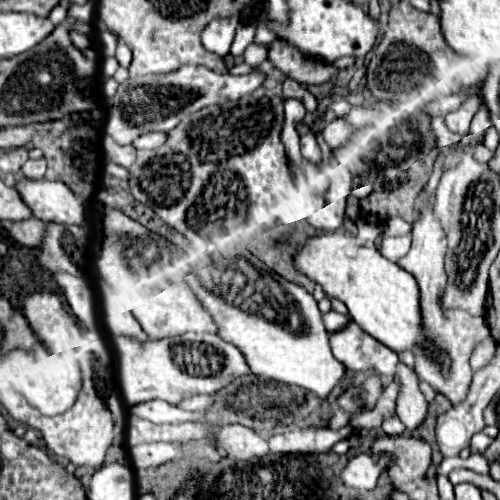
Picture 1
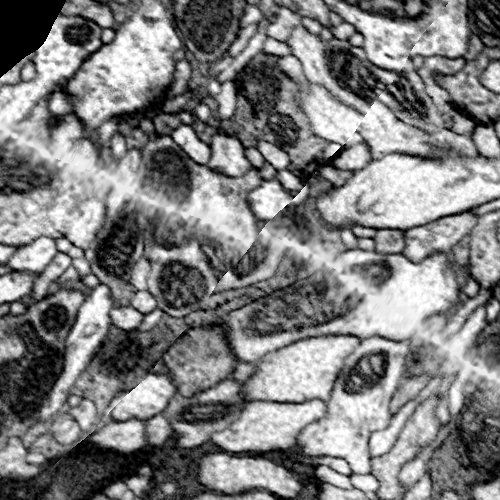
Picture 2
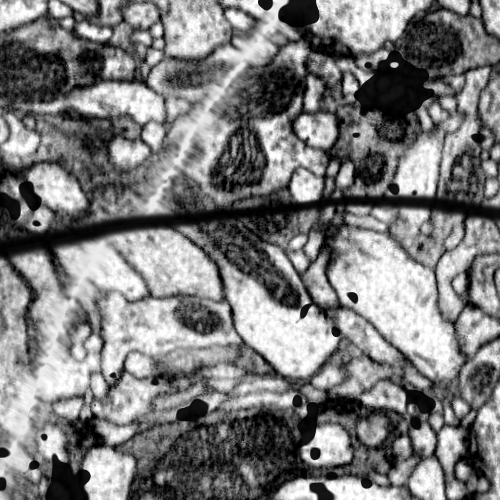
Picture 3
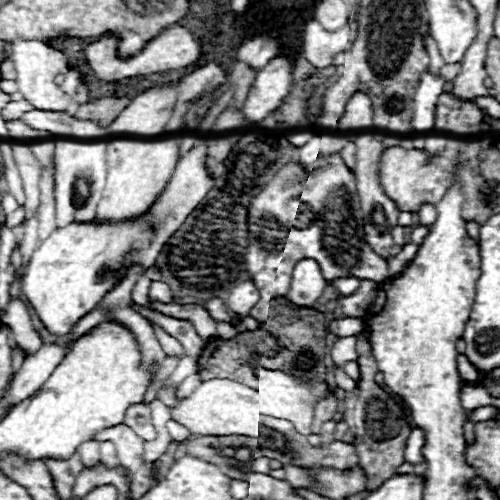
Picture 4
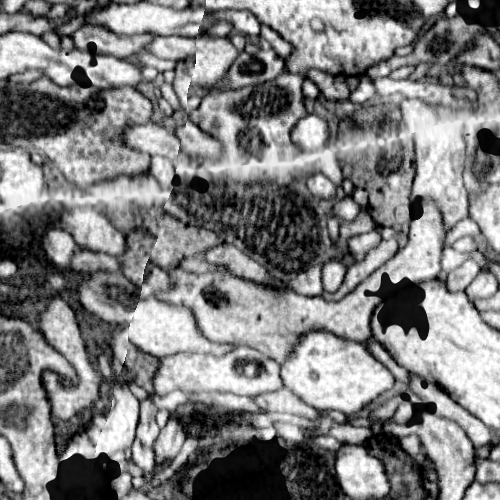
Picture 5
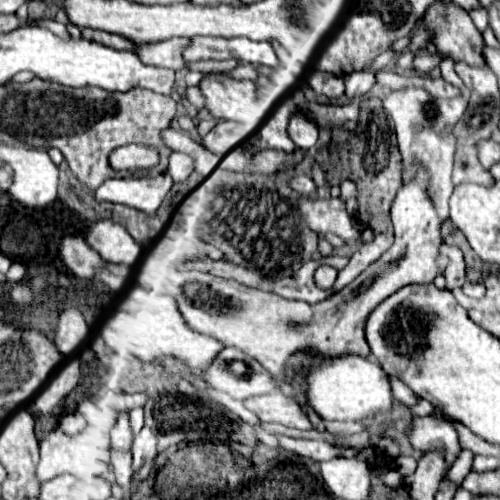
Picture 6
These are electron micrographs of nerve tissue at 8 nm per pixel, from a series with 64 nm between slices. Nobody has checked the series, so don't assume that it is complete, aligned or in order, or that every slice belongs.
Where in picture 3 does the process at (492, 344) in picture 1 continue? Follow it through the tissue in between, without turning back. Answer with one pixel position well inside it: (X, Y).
(482, 237)

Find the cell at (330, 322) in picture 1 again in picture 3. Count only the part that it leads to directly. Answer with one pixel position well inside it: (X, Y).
(316, 279)

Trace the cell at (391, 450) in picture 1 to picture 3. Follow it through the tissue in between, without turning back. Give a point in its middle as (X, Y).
(374, 432)

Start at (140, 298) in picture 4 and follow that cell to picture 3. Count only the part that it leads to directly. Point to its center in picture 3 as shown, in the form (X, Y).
(302, 262)

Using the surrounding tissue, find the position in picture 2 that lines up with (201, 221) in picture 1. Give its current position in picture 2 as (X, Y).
(249, 265)

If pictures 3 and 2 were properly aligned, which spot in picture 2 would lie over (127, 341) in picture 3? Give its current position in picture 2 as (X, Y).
(359, 439)

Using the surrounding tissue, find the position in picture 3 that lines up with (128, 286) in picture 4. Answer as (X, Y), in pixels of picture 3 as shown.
(300, 273)

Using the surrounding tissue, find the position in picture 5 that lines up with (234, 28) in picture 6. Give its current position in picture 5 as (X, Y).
(219, 0)

